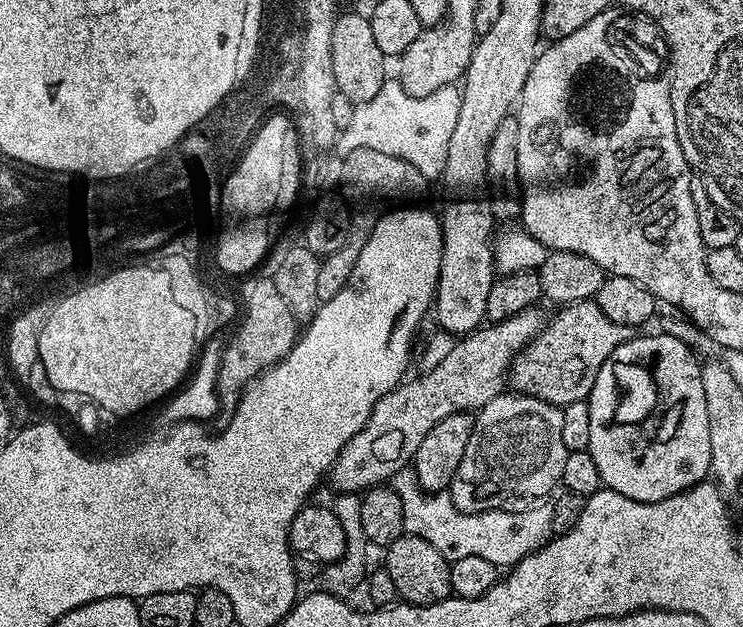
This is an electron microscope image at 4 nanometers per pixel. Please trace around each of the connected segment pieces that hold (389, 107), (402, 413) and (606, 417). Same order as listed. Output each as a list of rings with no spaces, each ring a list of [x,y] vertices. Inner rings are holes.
[[[385,79],[382,90],[378,90],[378,94],[370,98],[370,102],[357,104],[350,123],[339,129],[334,152],[337,152],[337,157],[343,158],[359,148],[379,150],[382,154],[390,154],[394,158],[402,158],[410,162],[410,166],[414,166],[414,170],[418,170],[418,174],[422,174],[425,181],[439,181],[443,177],[446,166],[446,146],[450,146],[450,134],[454,134],[454,125],[458,123],[460,93],[461,89],[456,84],[447,84],[442,86],[442,90],[434,90],[434,94],[411,96],[406,94],[399,79]]]
[[[533,306],[499,322],[488,322],[456,340],[454,350],[434,370],[423,373],[421,380],[405,379],[393,392],[378,401],[366,426],[338,454],[330,481],[337,493],[363,493],[365,490],[391,481],[397,472],[409,467],[416,459],[422,438],[450,414],[472,412],[490,398],[499,396],[506,388],[508,369],[512,360],[525,346],[531,344],[544,329],[546,316]]]
[[[657,331],[657,336],[633,335],[631,340],[622,342],[614,354],[602,362],[602,370],[598,370],[598,378],[594,378],[594,386],[588,395],[590,410],[590,446],[587,452],[594,458],[598,466],[601,481],[618,494],[626,494],[626,498],[634,498],[638,502],[662,502],[674,494],[693,488],[695,484],[703,484],[709,479],[712,471],[712,455],[710,454],[710,421],[706,415],[706,390],[702,390],[701,361],[696,360],[697,353],[689,348],[686,342],[668,336],[664,331]]]

